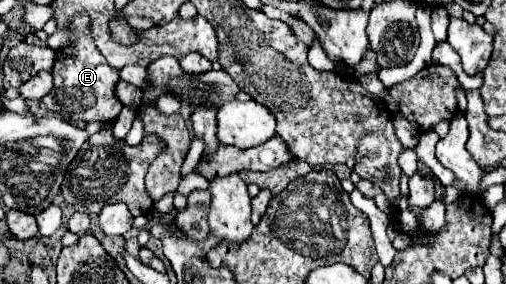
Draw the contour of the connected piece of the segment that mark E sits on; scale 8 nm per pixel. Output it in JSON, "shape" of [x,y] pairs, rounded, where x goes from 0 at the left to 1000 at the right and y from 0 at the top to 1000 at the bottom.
{"shape":[[[156,56],[156,70],[140,85],[140,106],[148,113],[148,134],[132,169],[113,176],[105,232],[109,310],[93,338],[85,338],[85,366],[117,423],[128,430],[223,430],[243,387],[243,366],[227,338],[235,246],[219,239],[211,211],[204,211],[204,190],[188,169],[188,148],[180,141],[176,85],[172,70],[164,70],[164,56]]]}

